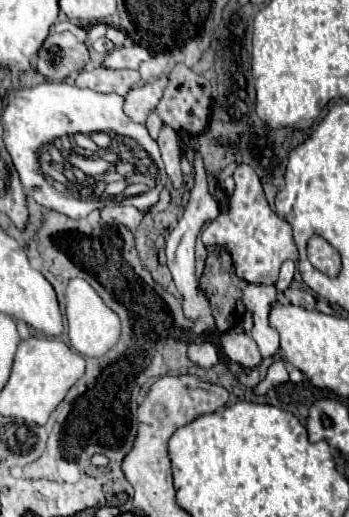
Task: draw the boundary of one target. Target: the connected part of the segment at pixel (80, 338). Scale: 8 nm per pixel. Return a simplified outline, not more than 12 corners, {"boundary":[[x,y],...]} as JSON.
{"boundary":[[82,278],[66,288],[70,346],[102,358],[120,316]]}

